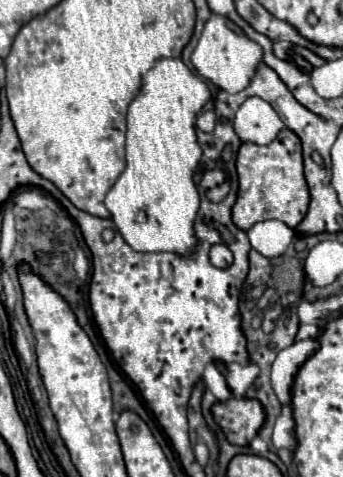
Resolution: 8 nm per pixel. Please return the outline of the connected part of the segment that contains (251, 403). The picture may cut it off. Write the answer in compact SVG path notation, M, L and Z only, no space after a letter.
M231 397L213 405L213 417L231 445L245 447L265 423L265 409L257 399Z

